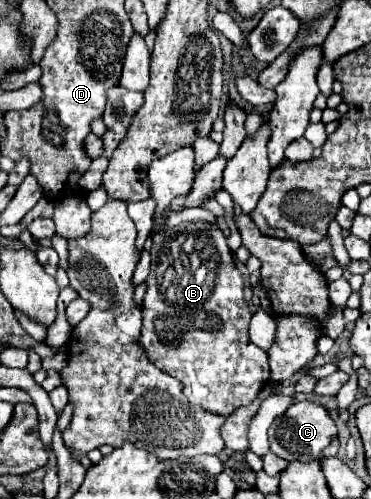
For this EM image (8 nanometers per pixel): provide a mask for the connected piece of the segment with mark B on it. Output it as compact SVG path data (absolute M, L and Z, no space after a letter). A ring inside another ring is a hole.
M181 224L177 228L169 228L161 234L153 234L153 248L151 248L151 272L147 278L147 294L143 298L143 328L141 328L141 344L147 350L147 356L165 372L169 372L171 376L175 376L177 380L181 380L183 384L183 394L187 396L187 400L195 406L205 408L211 414L221 414L221 416L229 416L233 410L241 408L243 404L251 404L251 400L255 400L255 396L261 392L261 388L269 382L269 364L267 364L267 354L257 348L251 340L249 340L249 320L251 320L251 310L245 302L243 296L243 276L241 272L235 268L233 264L233 256L231 250L227 246L227 240L223 236L223 232L215 226L209 224Z

